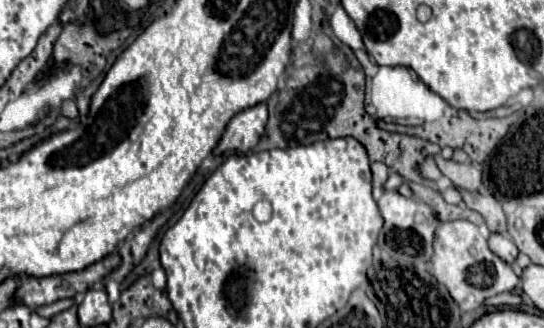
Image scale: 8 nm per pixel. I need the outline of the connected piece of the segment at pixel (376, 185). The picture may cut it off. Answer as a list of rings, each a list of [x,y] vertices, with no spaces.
[[[371,164],[371,172],[373,172],[373,196],[375,200],[379,198],[379,188],[383,186],[383,182],[389,176],[389,170],[385,168],[385,164]]]

